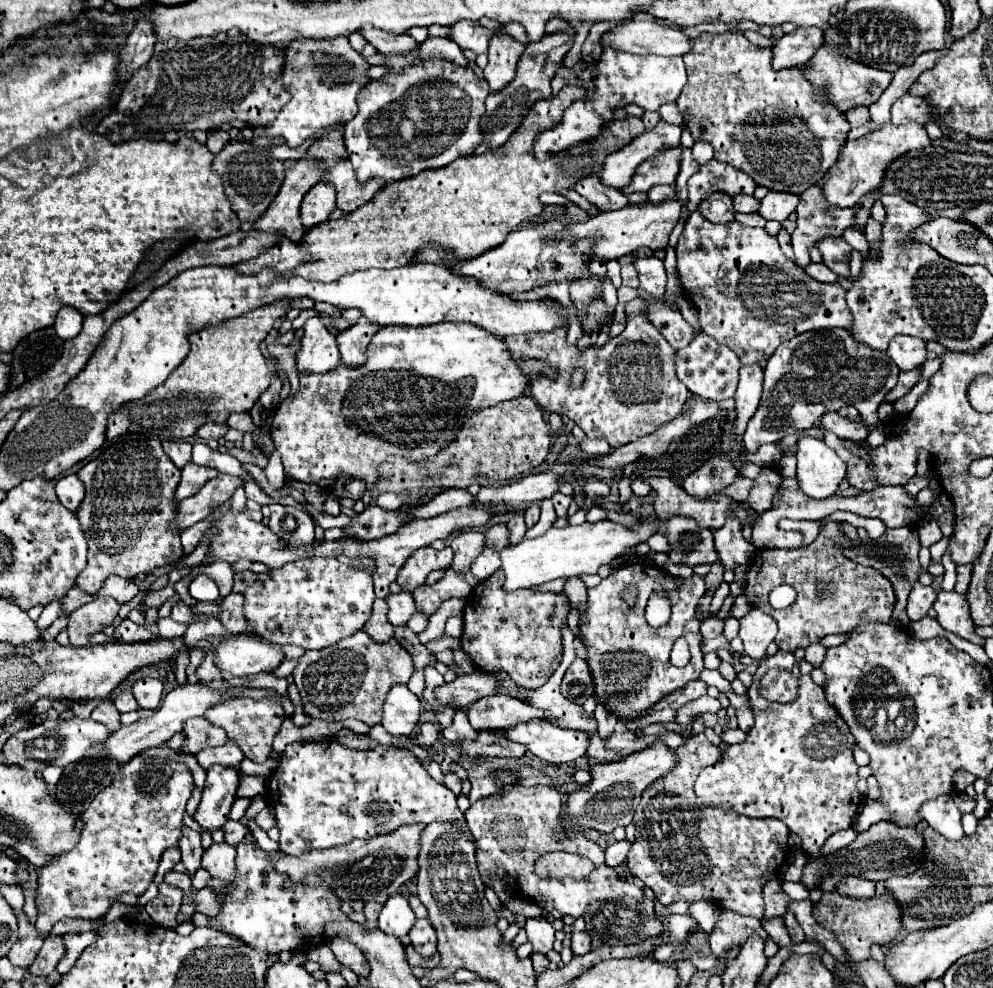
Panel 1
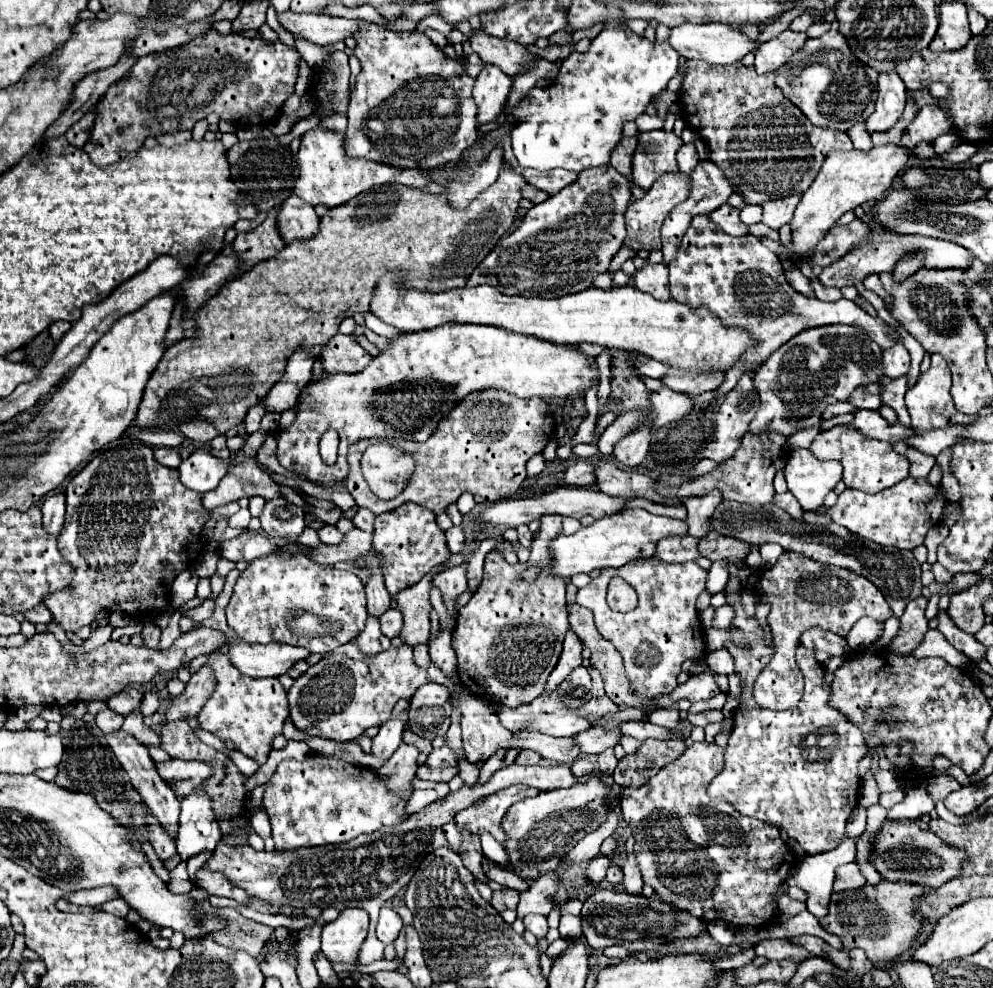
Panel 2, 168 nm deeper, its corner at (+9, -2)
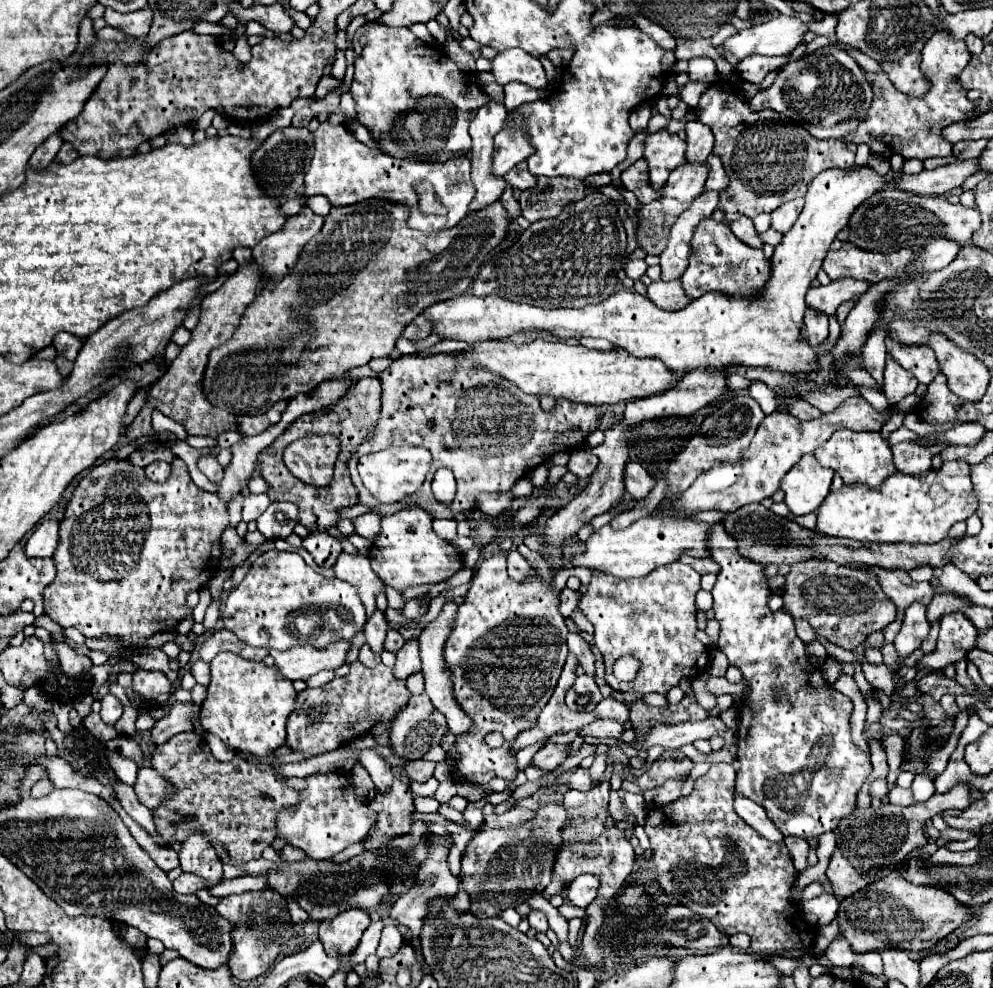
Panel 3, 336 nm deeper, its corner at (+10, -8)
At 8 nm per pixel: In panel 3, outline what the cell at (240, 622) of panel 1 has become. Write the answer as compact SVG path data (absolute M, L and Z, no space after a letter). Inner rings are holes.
M174 701L170 705L170 713L166 717L162 717L160 721L156 721L156 725L152 729L154 743L164 743L176 733L192 731L194 729L194 715L198 711L200 711L200 705L194 701L188 701L188 703Z

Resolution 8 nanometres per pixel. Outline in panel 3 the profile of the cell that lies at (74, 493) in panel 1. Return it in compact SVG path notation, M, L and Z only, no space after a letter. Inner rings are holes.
M42 521L26 541L26 553L30 557L52 557L58 547L58 525L60 521Z

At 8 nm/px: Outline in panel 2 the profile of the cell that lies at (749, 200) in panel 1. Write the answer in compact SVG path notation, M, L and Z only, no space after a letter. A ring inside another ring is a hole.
M745 205L741 209L741 221L745 225L753 225L761 221L761 205Z

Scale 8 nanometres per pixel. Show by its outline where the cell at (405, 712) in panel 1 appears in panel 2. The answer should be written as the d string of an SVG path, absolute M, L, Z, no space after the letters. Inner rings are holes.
M391 719L385 725L381 725L379 733L373 737L371 753L381 761L389 761L389 757L401 745L403 729L405 729L405 719Z

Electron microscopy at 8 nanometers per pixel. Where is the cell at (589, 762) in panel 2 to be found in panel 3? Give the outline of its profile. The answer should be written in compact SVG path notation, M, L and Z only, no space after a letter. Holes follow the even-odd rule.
M598 755L598 757L596 757L596 761L594 761L592 767L588 769L588 771L590 771L590 777L592 777L594 781L598 781L598 779L602 777L602 773L604 773L604 769L606 769L606 763L608 763L608 761L606 761L604 755Z

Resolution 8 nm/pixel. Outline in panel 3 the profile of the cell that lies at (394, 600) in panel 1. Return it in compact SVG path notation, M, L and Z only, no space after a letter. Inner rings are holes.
M388 629L388 633L386 633L386 643L384 643L384 649L388 649L388 651L392 651L392 653L396 653L400 647L404 645L404 637L402 637L402 633L398 631L398 629Z

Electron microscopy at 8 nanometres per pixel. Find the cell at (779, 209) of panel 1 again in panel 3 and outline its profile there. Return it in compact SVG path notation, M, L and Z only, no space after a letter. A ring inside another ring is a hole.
M792 199L792 201L780 205L778 209L774 209L770 213L772 229L776 229L778 233L786 233L794 225L794 219L802 211L802 207L804 207L804 199Z

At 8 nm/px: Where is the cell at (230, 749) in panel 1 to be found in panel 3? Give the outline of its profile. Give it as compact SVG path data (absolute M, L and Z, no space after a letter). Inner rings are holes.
M140 767L134 791L136 791L140 803L152 811L156 807L160 807L164 801L172 799L176 793L176 789L172 785L168 787L168 781L152 767Z

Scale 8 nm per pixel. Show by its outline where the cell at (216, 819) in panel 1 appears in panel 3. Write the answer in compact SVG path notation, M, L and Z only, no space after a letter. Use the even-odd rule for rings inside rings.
M194 831L182 841L178 857L182 871L204 877L208 881L208 887L222 881L222 863L216 855L214 845L206 839L202 831Z

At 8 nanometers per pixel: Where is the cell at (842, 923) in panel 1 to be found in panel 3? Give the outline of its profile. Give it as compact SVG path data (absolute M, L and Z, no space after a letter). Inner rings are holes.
M888 875L880 881L874 881L872 885L860 889L858 893L846 897L840 901L840 909L836 915L836 921L840 925L842 935L848 939L852 949L856 953L868 953L868 951L884 951L884 949L904 949L904 951L928 951L934 947L940 939L944 939L948 933L952 933L956 927L960 927L972 911L960 911L960 903L952 899L952 895L940 891L940 887L928 887L928 885L912 885L898 875Z

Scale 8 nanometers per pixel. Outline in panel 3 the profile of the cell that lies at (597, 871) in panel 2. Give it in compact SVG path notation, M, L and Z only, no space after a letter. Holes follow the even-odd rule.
M580 875L576 877L570 885L568 885L568 899L576 905L576 907L588 907L600 887L600 877L598 875Z

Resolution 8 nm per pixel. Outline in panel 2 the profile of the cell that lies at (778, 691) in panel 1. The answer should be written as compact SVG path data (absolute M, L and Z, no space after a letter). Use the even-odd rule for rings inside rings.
M783 553L777 565L761 573L757 587L763 595L767 595L771 603L767 623L775 641L775 655L771 663L761 671L753 687L755 701L765 709L783 711L793 709L799 703L803 695L803 677L795 663L795 649L805 629L823 627L839 637L847 637L849 629L861 617L885 621L893 615L883 593L869 579L841 567L821 565L801 553Z

